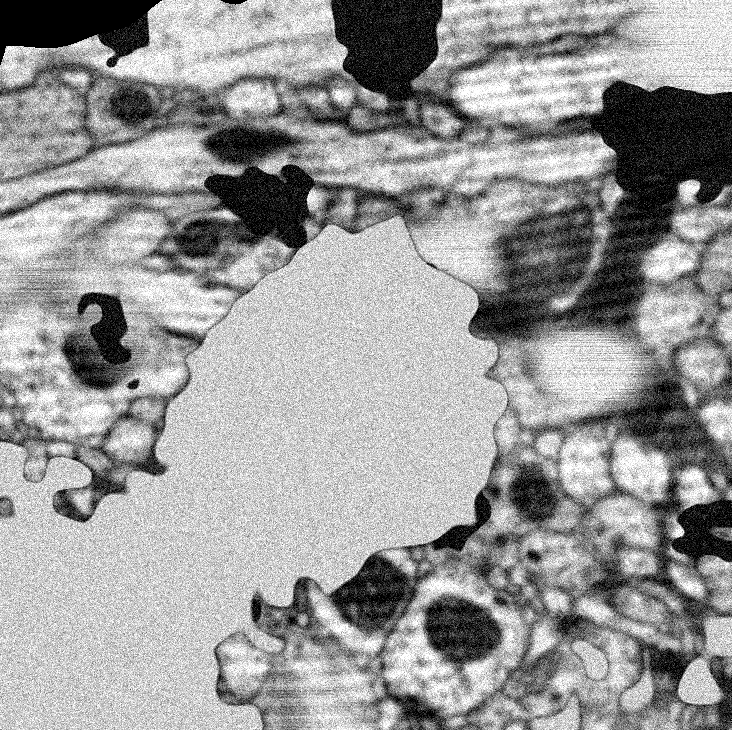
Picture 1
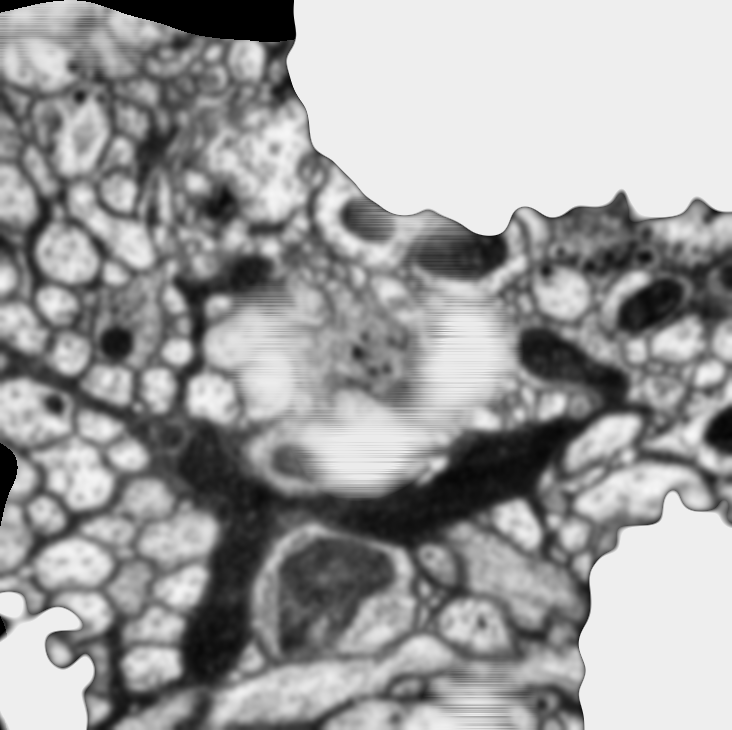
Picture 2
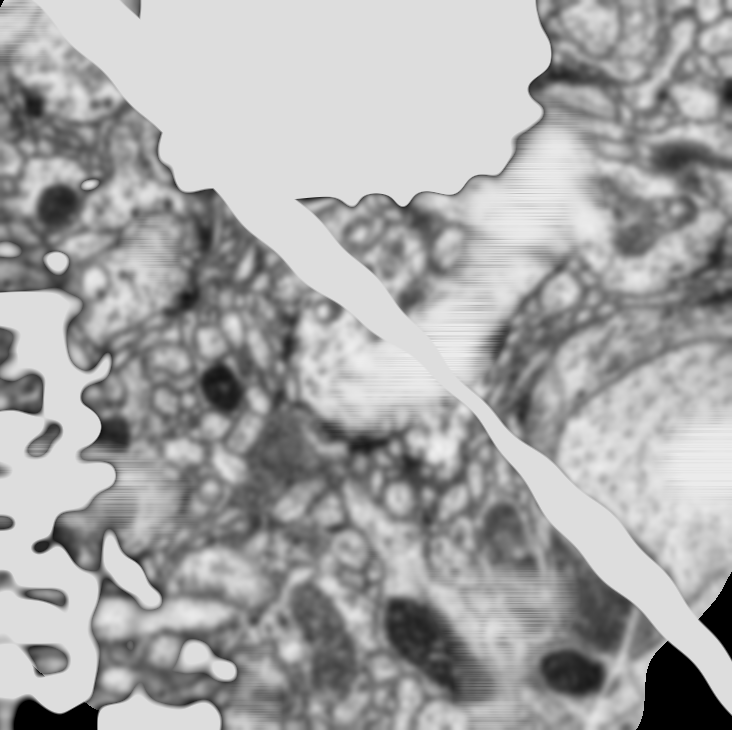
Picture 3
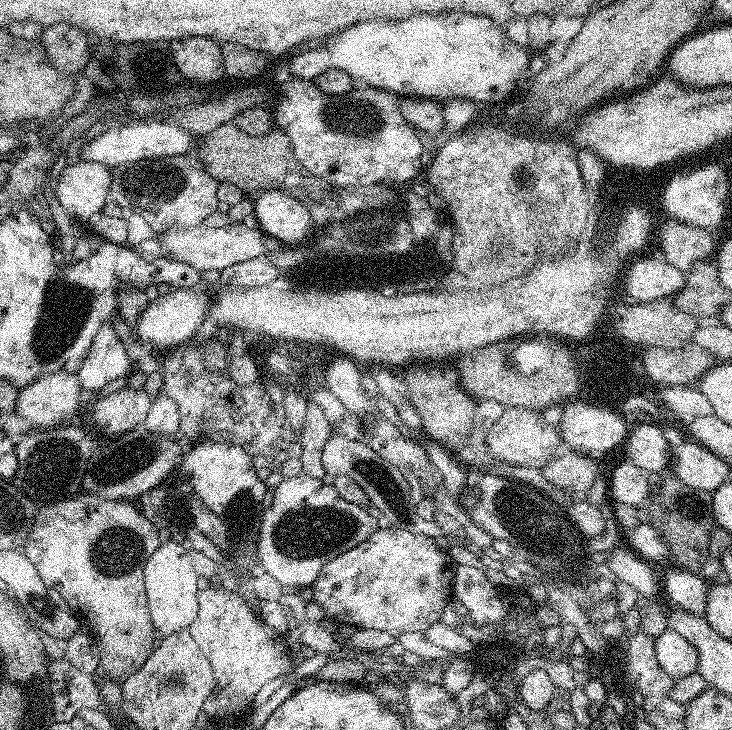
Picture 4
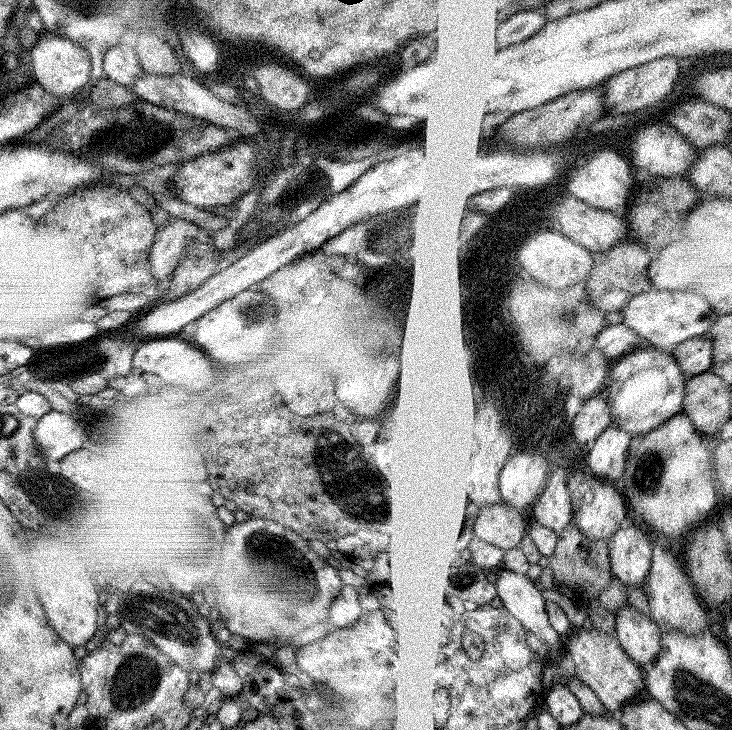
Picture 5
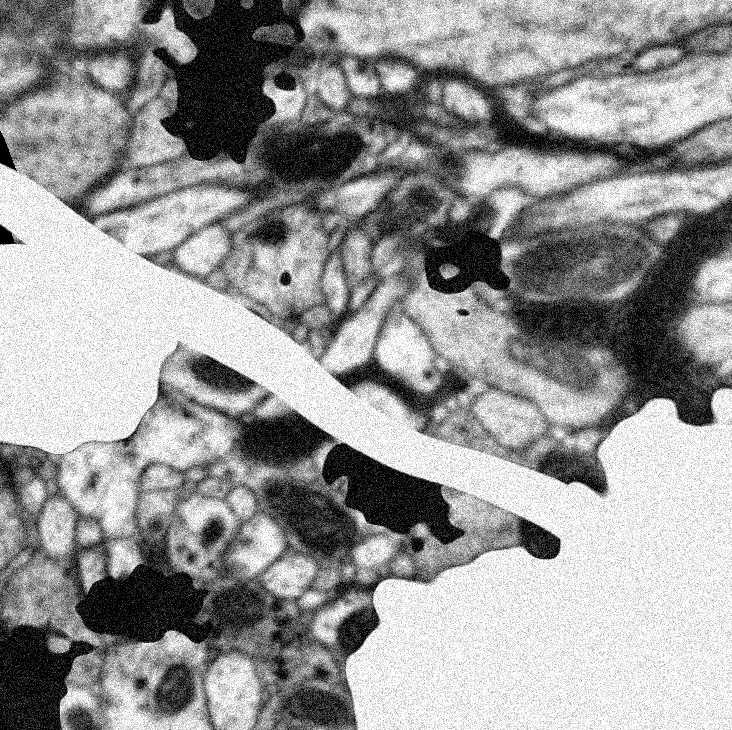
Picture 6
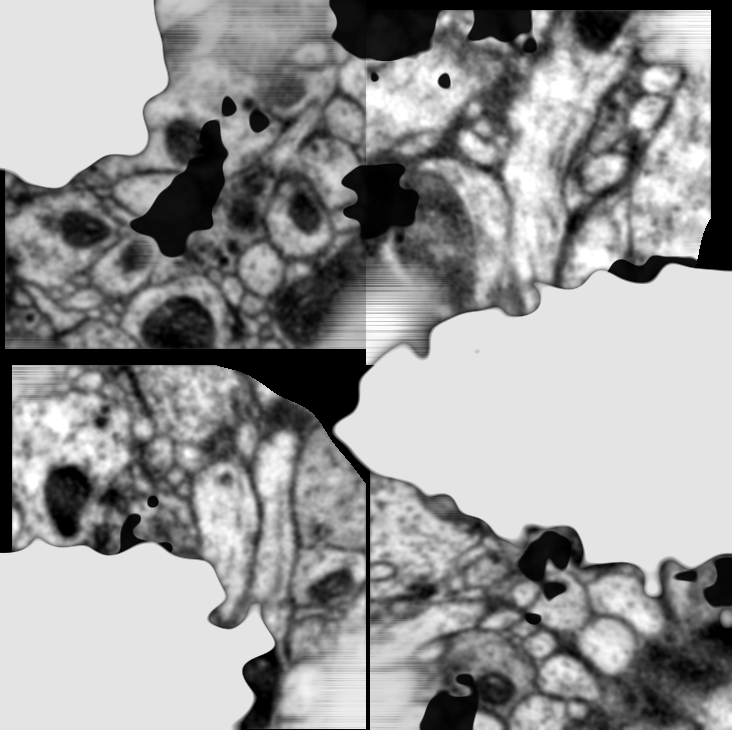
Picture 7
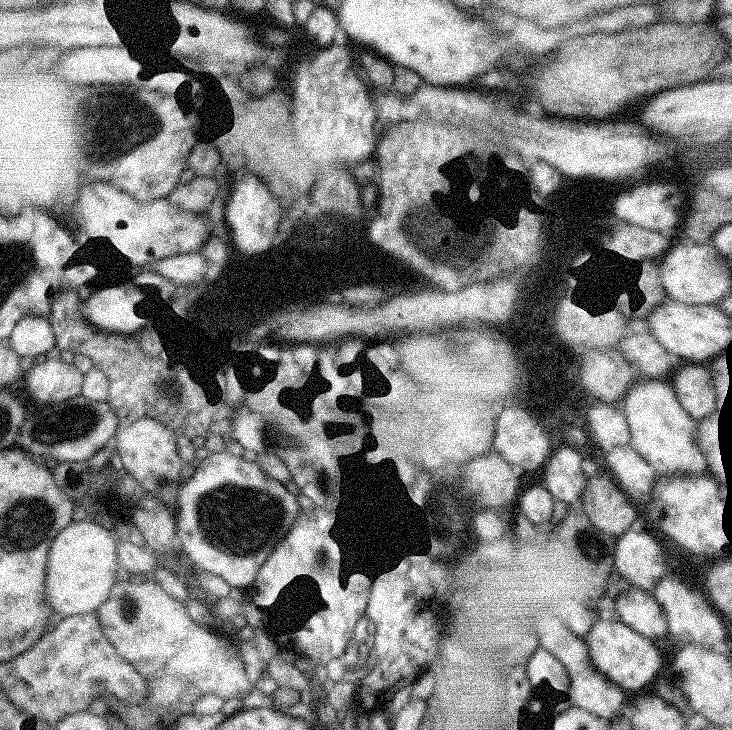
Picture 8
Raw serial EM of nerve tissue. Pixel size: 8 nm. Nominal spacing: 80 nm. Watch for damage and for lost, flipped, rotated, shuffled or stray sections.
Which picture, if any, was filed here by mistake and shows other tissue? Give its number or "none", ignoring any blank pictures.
3

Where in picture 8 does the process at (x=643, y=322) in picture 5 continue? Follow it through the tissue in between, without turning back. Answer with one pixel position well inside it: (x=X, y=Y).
(x=696, y=334)

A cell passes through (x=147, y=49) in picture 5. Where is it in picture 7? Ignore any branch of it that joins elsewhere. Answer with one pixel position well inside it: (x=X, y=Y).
(x=658, y=81)

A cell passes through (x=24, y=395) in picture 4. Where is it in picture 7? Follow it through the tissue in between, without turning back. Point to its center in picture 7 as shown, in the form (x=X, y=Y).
(x=341, y=117)

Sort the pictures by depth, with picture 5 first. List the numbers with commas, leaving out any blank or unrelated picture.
5, 6, 7, 1, 2, 8, 4

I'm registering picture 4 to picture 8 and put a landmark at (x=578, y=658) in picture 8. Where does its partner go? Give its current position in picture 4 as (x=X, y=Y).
(x=695, y=629)

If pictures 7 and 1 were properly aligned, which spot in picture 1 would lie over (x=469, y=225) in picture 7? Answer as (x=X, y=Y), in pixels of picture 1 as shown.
(x=521, y=221)

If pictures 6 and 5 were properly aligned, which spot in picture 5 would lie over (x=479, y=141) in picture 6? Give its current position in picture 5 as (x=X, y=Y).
(x=311, y=133)

